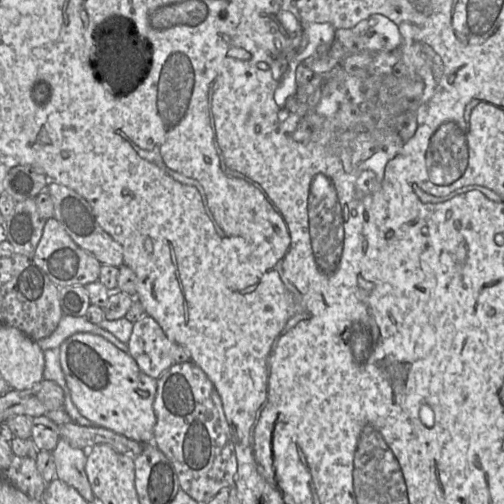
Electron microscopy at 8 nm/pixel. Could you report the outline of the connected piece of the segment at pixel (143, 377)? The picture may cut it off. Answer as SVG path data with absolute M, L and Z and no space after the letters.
M79 332L58 348L59 359L73 403L95 426L140 443L153 442L156 416L153 403L157 380L141 371L134 358L102 336Z

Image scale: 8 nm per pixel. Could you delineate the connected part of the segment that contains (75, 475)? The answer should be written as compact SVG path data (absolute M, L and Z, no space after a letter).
M60 438L51 453L56 464L56 477L74 487L87 502L93 503L95 495L85 471L87 451L74 448Z

